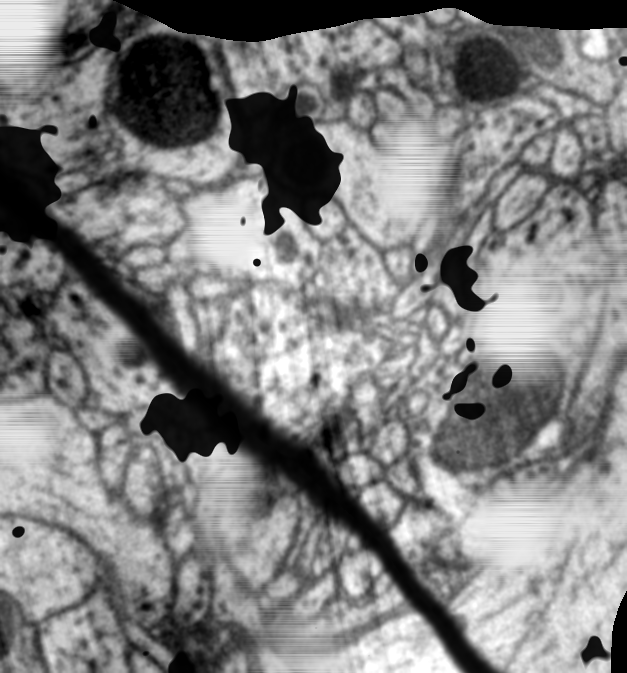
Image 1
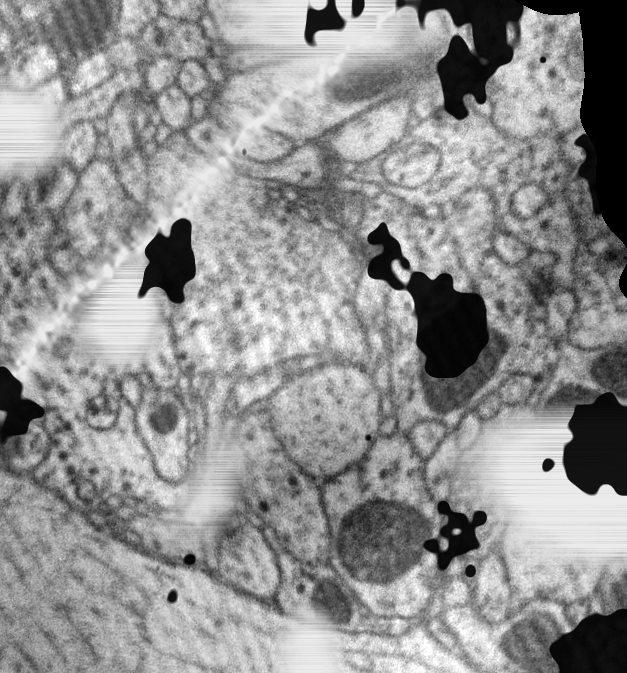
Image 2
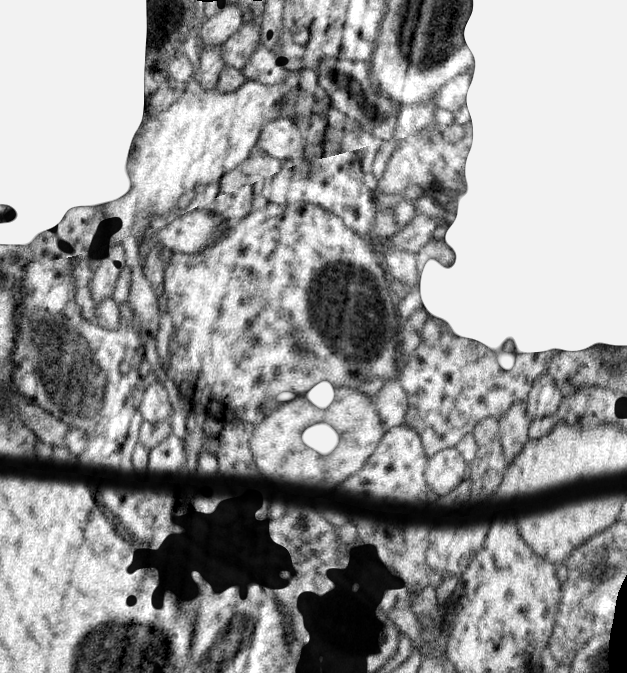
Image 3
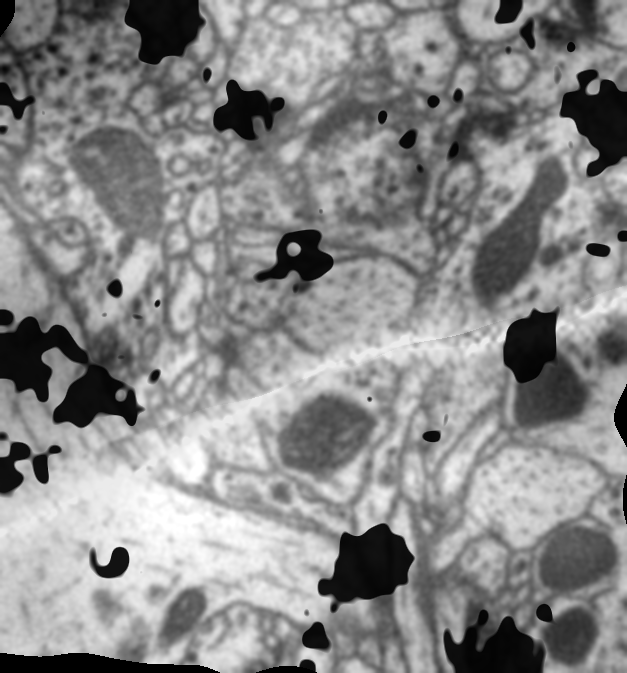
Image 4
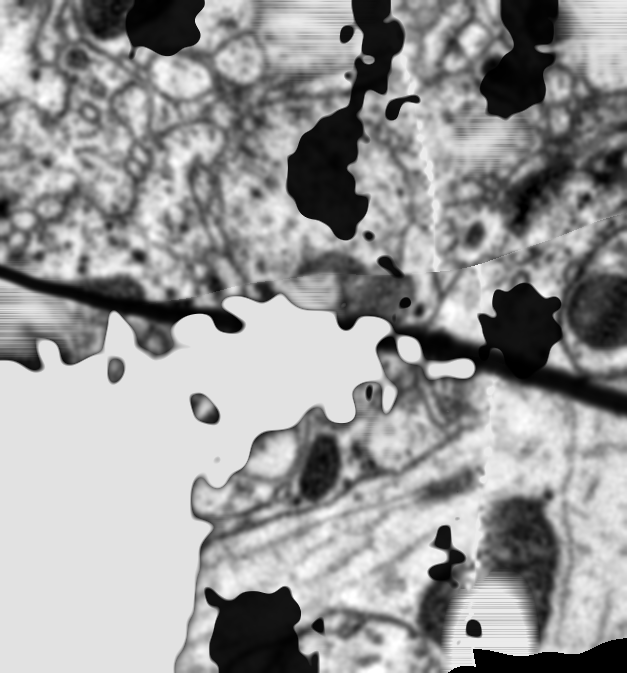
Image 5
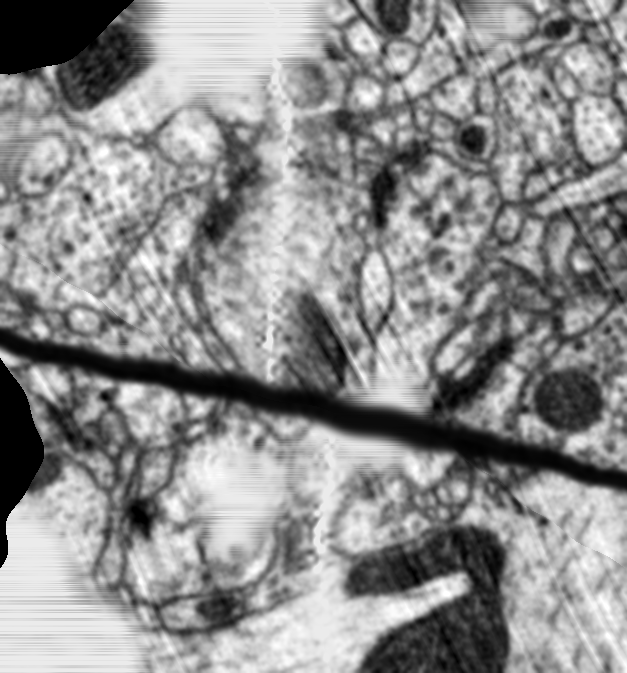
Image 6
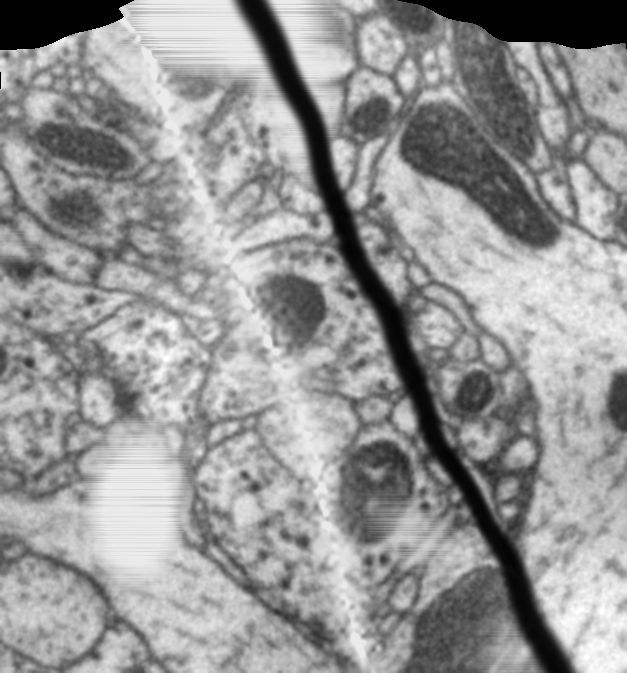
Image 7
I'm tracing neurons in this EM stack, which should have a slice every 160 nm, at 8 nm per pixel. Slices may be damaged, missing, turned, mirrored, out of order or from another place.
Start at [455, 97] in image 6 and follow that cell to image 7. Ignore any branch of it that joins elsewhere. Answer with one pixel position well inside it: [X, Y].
[555, 184]

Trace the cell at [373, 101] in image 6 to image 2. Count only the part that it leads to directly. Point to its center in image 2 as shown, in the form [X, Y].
[173, 106]

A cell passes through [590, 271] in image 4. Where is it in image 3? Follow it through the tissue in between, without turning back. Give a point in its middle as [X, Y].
[542, 397]

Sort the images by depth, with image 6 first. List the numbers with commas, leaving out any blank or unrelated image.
6, 5, 2, 4, 1, 3, 7

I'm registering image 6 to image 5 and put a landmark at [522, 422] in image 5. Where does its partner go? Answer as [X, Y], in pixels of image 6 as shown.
[501, 531]

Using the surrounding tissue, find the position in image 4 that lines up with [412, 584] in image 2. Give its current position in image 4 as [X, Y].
[376, 475]

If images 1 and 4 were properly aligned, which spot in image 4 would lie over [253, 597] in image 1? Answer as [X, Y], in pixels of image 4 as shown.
[309, 488]

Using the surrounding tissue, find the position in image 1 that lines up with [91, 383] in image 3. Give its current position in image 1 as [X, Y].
[475, 427]

